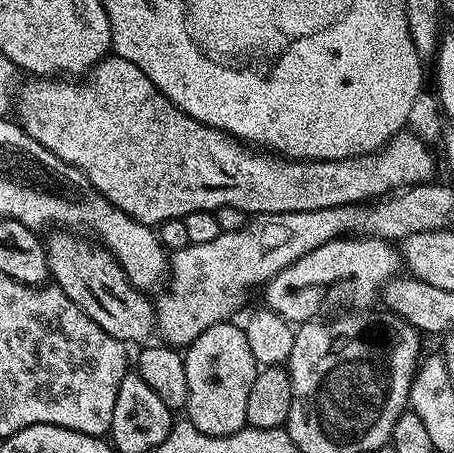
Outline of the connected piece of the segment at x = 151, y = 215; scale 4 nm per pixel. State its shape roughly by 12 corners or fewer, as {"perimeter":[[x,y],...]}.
{"perimeter":[[136,64],[21,83],[16,121],[148,228],[366,204],[435,177],[259,152]]}

